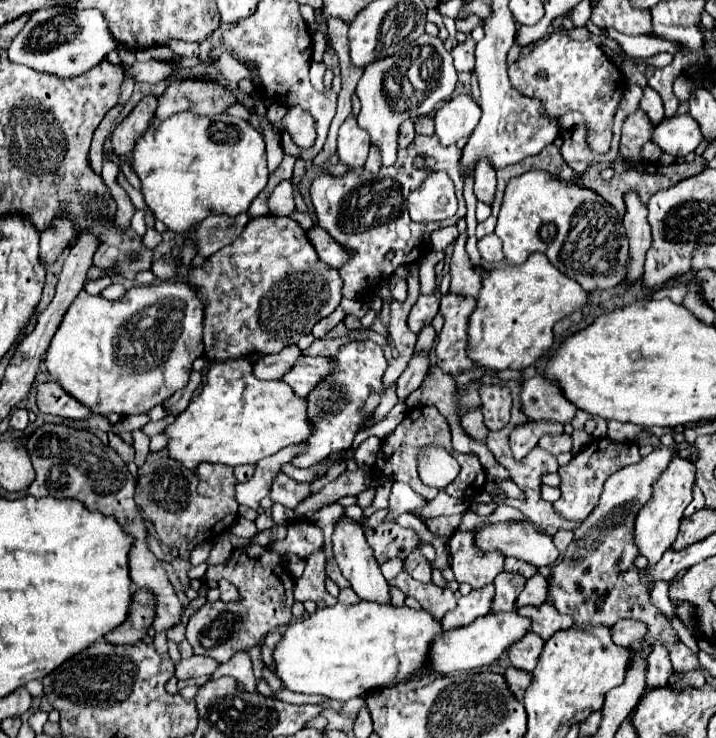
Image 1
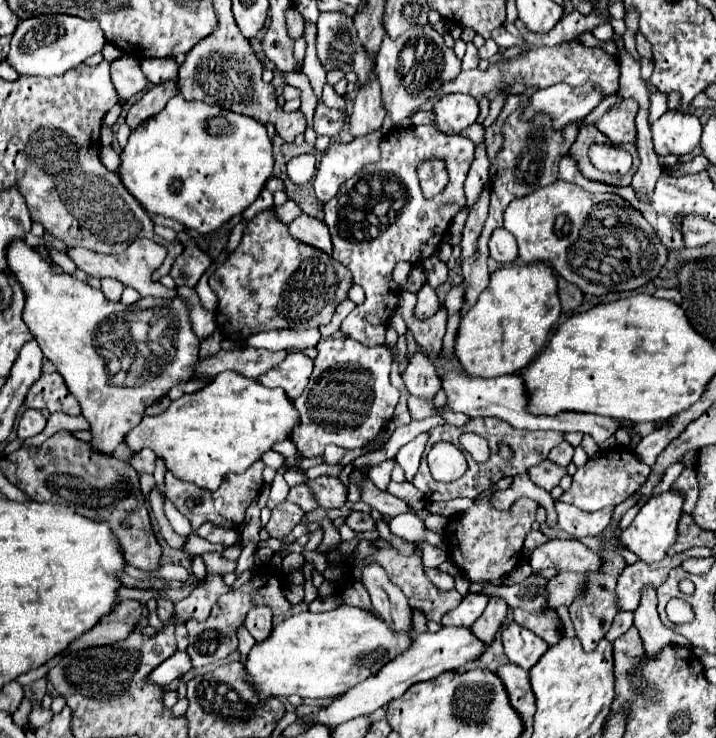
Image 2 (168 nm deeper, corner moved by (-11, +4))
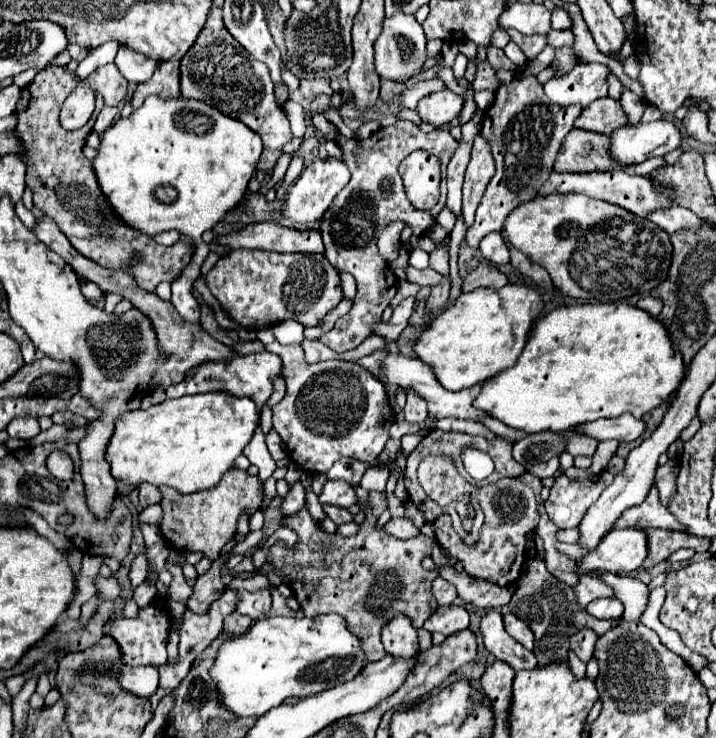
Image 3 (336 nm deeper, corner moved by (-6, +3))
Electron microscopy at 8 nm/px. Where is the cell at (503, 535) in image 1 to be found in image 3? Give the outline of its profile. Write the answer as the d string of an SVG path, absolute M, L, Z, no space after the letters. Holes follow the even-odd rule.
M591 571L591 577L607 583L615 593L615 597L625 605L625 613L623 619L625 621L639 621L643 611L647 609L649 603L649 587L629 575L613 575L607 571Z

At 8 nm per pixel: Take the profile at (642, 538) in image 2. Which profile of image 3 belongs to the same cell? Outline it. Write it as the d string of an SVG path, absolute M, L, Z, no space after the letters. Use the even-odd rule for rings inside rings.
M613 529L603 537L599 547L577 561L583 573L593 569L611 573L631 573L643 565L647 557L647 535L643 529Z

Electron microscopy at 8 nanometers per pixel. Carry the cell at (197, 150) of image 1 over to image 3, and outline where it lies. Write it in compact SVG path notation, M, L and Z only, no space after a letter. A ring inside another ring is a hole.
M151 95L127 119L113 123L101 137L99 155L93 169L101 191L109 197L115 213L131 227L157 235L177 229L197 246L191 262L181 277L171 285L171 303L177 313L201 325L201 305L193 297L193 281L199 277L201 266L210 252L202 235L211 231L247 193L247 185L257 169L263 151L261 137L213 107L205 107L195 99L161 99ZM171 185L177 189L177 199L171 205L155 197L155 189Z

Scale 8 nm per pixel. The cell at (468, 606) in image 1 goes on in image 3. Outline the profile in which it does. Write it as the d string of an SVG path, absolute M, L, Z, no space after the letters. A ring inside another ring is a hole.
M449 605L449 607L439 607L423 625L429 633L441 631L443 635L453 635L455 631L467 629L469 627L469 613L465 607Z

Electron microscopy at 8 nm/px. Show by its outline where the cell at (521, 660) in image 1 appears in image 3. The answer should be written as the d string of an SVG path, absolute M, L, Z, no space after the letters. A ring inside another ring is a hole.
M489 611L483 621L481 621L481 633L483 633L483 641L485 647L499 659L509 663L515 671L521 669L533 669L537 665L537 657L533 655L533 651L523 649L523 645L519 645L519 641L515 641L503 625L503 617L499 611Z

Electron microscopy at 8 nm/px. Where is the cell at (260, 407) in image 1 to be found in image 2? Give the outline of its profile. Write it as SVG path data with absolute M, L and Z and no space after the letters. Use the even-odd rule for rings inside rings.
M222 372L216 378L212 378L212 382L206 388L170 402L170 406L162 414L144 416L142 422L126 434L124 442L134 454L142 448L150 448L156 454L156 458L164 460L166 470L170 470L176 478L192 482L198 488L218 490L226 474L238 474L248 470L256 460L260 460L260 456L266 450L272 448L274 442L286 440L292 432L292 426L296 424L296 408L292 408L292 402L284 396L284 390L264 388L262 384L256 384L256 380L248 380L236 372Z

